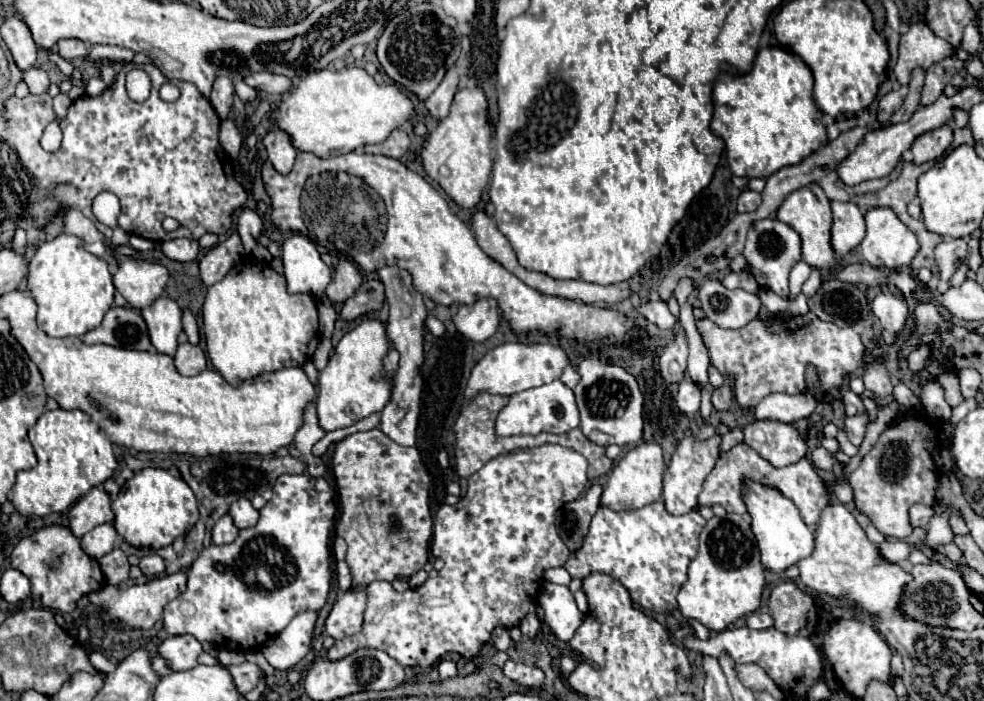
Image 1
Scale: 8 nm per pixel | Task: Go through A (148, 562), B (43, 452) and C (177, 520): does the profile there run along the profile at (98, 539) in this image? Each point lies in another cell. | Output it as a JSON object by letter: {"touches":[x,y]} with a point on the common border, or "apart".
{"A":"apart","B":"apart","C":{"touches":[115,530]}}

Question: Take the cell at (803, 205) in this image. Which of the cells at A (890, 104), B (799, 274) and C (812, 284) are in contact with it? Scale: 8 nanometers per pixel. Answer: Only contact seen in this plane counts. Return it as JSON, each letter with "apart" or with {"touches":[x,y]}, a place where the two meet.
{"A":"apart","B":{"touches":[806,262]},"C":{"touches":[818,269]}}

